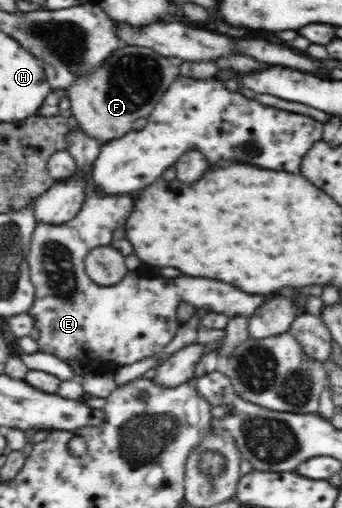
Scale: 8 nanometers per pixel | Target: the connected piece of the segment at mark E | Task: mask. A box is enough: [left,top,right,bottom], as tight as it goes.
[27,187,269,374]

